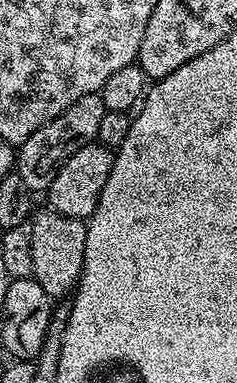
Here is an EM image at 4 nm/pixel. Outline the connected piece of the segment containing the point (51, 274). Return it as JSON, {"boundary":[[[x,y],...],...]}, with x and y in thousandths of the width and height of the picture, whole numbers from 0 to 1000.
{"boundary":[[[203,540],[177,546],[177,556],[173,548],[143,554],[114,587],[114,606],[131,624],[135,726],[165,739],[165,749],[181,749],[181,760],[198,760],[211,781],[274,781],[321,757],[325,731],[342,726],[359,648],[367,645],[367,587],[346,569],[270,567]]]}

